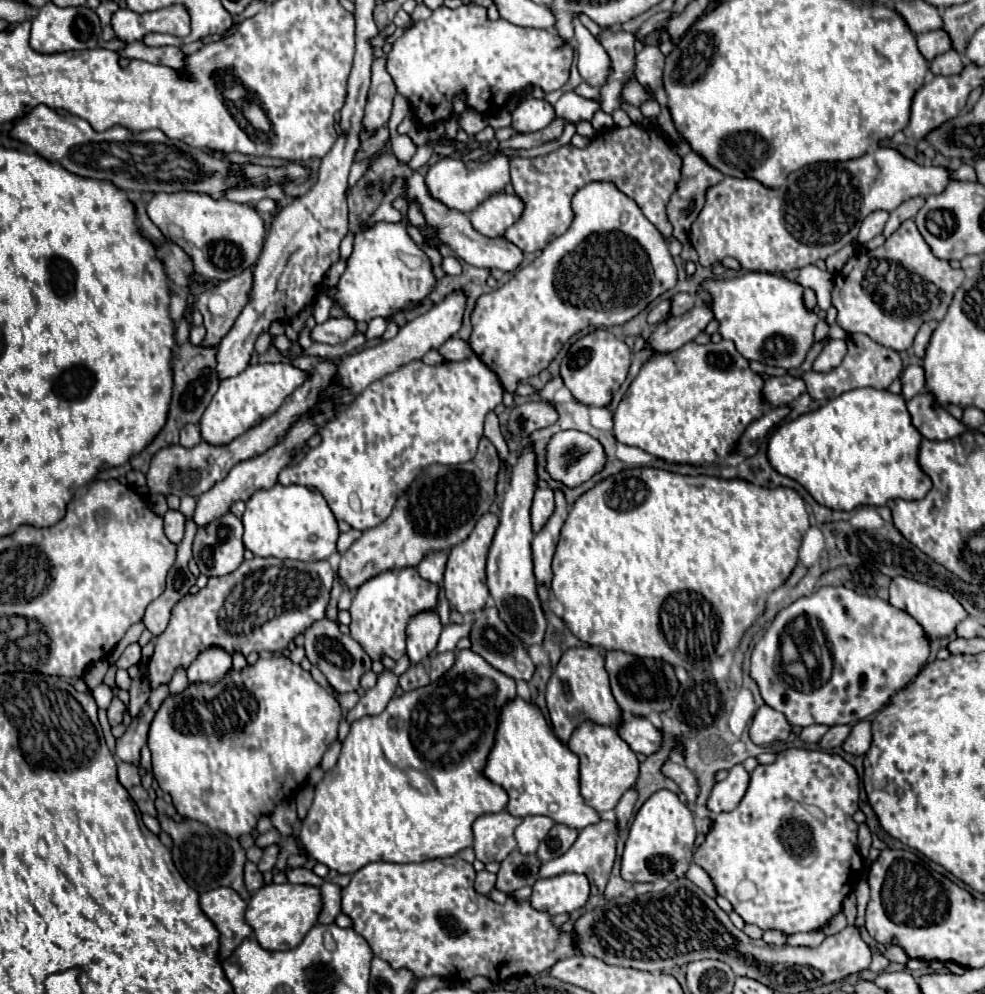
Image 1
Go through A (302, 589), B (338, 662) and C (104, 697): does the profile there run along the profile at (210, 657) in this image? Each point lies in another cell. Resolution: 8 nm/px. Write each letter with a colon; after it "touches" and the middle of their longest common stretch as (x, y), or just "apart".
A: touches (206, 649)
B: apart
C: apart

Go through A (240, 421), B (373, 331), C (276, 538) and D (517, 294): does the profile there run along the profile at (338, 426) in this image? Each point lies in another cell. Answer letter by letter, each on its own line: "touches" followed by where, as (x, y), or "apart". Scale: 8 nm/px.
A: apart
B: apart
C: touches (318, 491)
D: touches (492, 371)

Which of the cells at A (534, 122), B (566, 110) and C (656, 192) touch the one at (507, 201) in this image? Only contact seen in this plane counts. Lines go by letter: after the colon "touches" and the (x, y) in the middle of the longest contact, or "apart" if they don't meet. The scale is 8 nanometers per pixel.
A: apart
B: apart
C: touches (520, 214)

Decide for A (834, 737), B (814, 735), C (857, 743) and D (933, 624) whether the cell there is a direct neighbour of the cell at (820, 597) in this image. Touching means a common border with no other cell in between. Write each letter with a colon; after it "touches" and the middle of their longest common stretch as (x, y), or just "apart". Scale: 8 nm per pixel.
A: touches (841, 724)
B: touches (815, 723)
C: touches (860, 720)
D: touches (914, 619)

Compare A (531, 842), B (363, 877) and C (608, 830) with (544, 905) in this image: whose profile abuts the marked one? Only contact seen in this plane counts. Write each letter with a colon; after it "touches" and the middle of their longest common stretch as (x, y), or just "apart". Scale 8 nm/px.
A: apart
B: touches (539, 909)
C: touches (568, 872)

